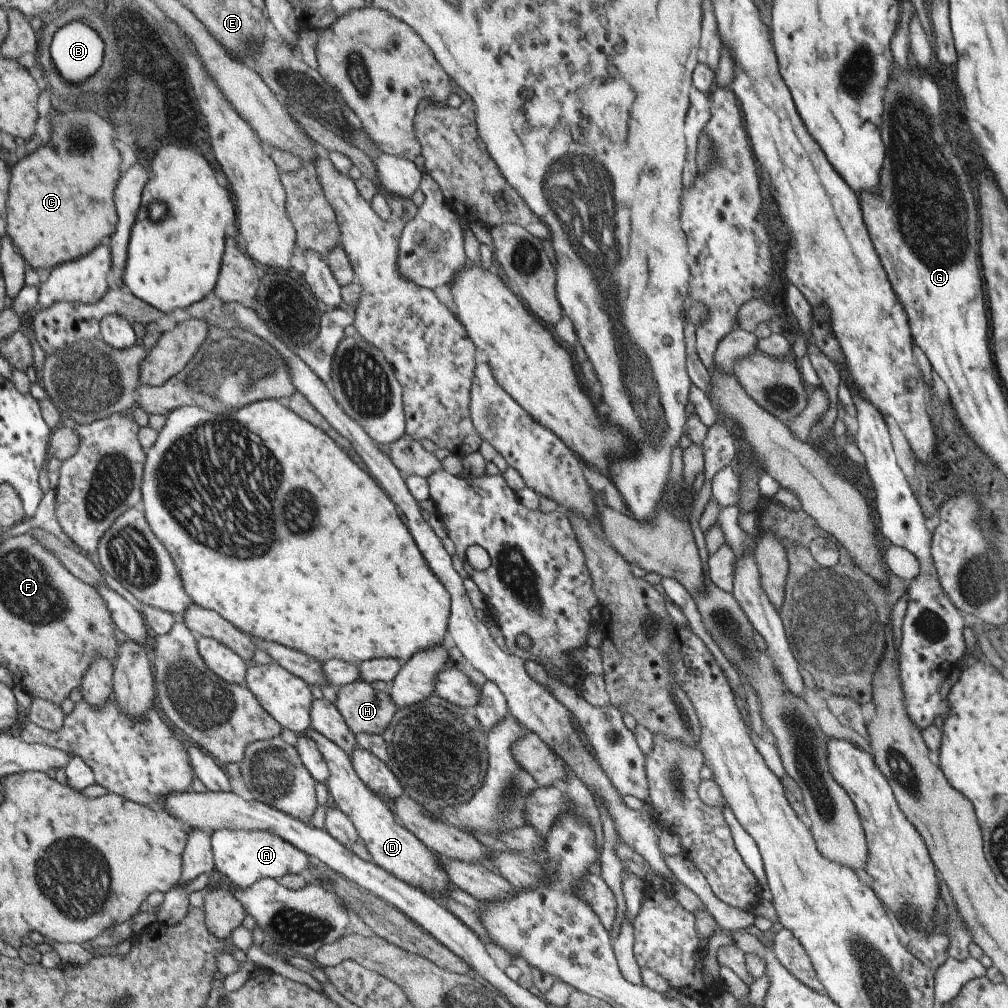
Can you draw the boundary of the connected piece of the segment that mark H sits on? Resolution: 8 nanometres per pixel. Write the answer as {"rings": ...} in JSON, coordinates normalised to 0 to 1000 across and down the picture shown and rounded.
{"rings":[[[360,675],[333,683],[331,699],[352,730],[355,727],[378,729],[394,704],[382,685],[370,685]]]}

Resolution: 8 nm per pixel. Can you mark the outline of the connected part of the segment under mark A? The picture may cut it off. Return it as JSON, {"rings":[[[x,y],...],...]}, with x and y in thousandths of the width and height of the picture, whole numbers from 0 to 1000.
{"rings":[[[218,821],[207,826],[212,865],[226,876],[243,881],[258,871],[276,872],[284,867],[305,868],[307,850],[285,833],[263,823]]]}

